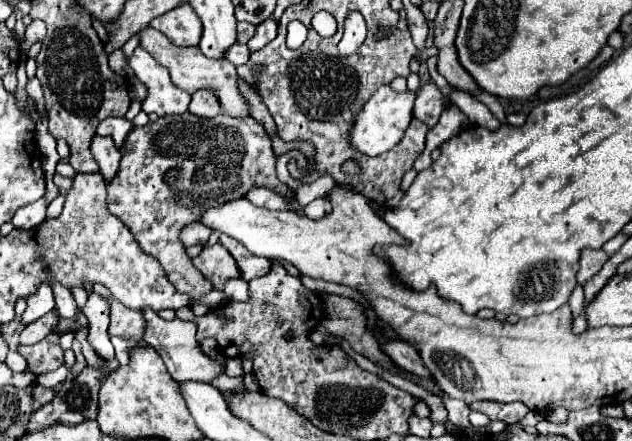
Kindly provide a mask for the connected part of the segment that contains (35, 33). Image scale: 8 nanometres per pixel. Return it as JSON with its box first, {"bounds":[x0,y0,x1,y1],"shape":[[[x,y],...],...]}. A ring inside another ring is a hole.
{"bounds":[21,20,47,55],"shape":[[[33,20],[27,27],[25,32],[25,41],[21,45],[22,53],[27,55],[31,45],[40,41],[42,42],[46,36],[47,29],[44,22]]]}

